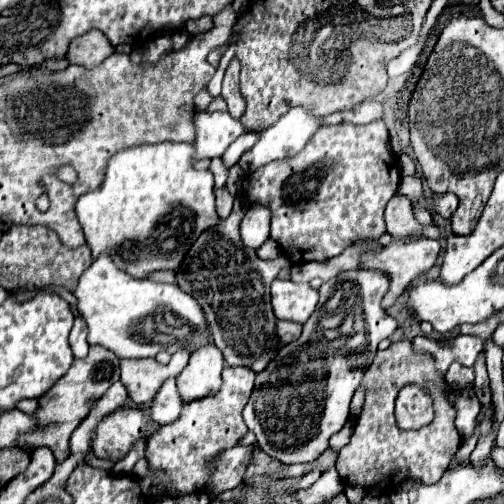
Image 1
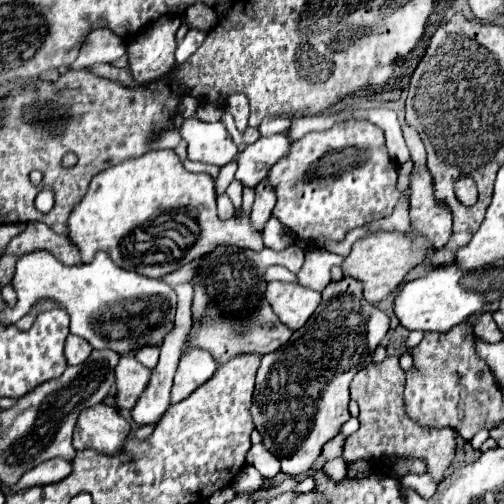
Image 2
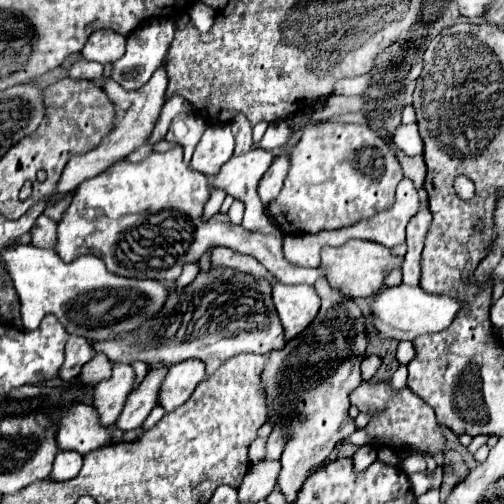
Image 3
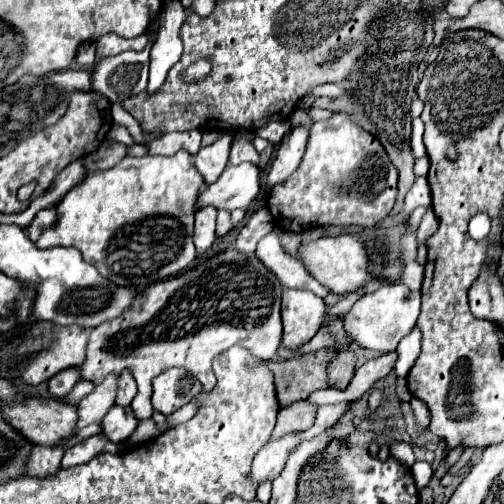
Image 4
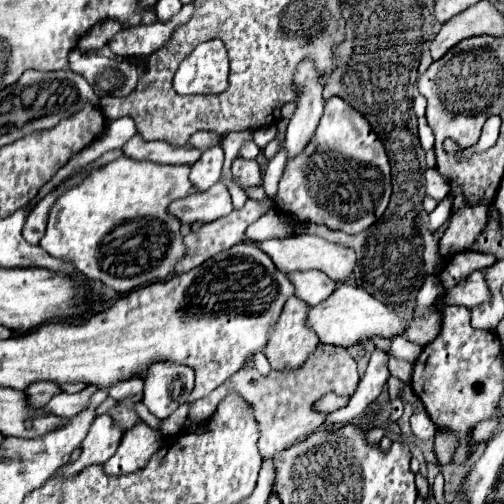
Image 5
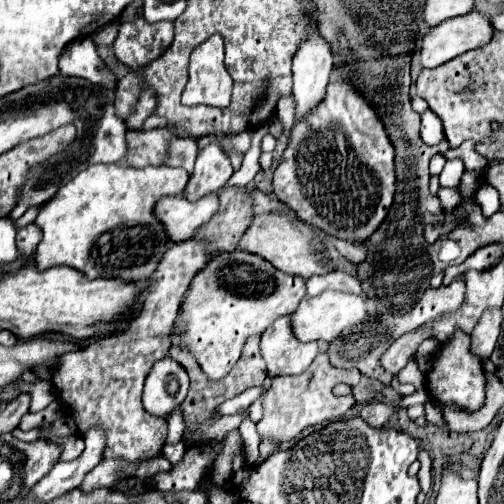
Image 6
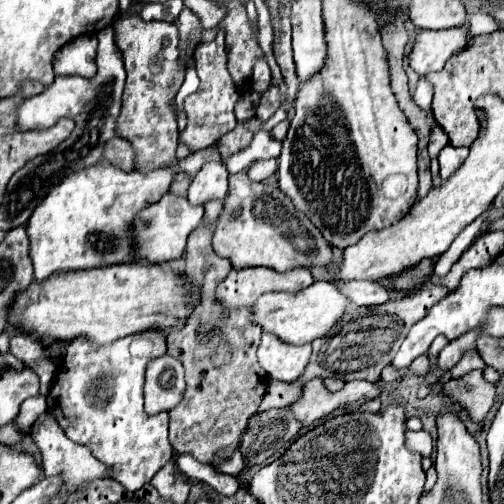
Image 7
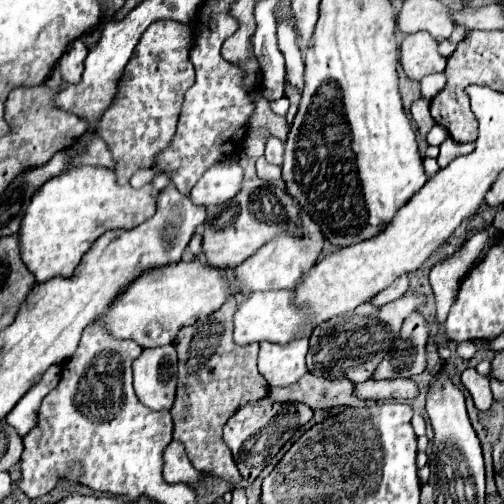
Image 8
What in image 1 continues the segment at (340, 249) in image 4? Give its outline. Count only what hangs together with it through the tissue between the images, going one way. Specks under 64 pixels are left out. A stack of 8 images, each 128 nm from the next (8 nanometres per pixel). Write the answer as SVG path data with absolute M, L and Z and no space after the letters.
M420 236L420 238L394 238L394 240L392 240L388 246L384 246L380 252L364 252L364 254L360 256L360 266L358 266L358 268L380 270L380 272L384 272L384 274L390 278L390 288L388 288L386 296L382 298L382 306L384 306L384 308L390 308L390 306L396 302L396 298L406 290L406 286L408 286L414 278L418 278L420 274L428 272L428 270L434 266L438 254L440 254L440 244L438 244L438 240L424 238L424 236Z

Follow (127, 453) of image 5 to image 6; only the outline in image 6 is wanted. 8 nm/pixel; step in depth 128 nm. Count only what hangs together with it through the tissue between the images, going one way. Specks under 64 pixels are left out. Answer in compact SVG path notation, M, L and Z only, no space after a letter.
M102 460L96 468L92 468L92 472L88 472L88 476L84 476L82 484L78 488L84 488L84 492L92 492L96 488L106 488L106 486L114 486L118 482L122 482L116 476L118 468L124 470L134 470L138 468L138 462L126 462L126 460Z

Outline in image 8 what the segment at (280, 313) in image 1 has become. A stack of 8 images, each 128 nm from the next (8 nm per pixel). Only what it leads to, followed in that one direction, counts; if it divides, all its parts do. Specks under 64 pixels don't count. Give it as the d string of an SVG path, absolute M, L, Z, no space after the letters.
M308 338L292 340L288 344L262 342L258 356L258 370L266 378L268 386L274 388L288 386L308 372L304 362L306 352L308 352Z

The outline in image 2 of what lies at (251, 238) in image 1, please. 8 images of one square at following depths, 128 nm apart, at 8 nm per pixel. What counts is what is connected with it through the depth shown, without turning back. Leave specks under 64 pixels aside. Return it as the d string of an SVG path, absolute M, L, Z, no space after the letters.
M264 178L256 188L256 200L254 200L254 206L252 206L252 226L254 230L262 230L264 224L268 222L268 218L272 216L272 208L276 204L276 194L274 194L274 188L268 184L268 178Z

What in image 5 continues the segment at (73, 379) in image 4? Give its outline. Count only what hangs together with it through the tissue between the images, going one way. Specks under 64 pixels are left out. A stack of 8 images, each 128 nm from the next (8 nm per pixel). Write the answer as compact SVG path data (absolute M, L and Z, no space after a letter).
M36 382L36 384L30 384L24 392L28 392L28 398L32 400L32 404L36 404L36 408L40 408L52 396L56 396L60 392L60 388L58 388L58 384L52 384L52 382Z

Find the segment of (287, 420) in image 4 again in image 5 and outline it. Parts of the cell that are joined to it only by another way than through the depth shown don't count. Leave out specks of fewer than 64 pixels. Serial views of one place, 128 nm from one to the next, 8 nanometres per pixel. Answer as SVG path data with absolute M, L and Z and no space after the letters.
M330 392L330 394L326 394L322 400L318 400L318 402L316 402L316 408L318 408L320 412L330 414L330 412L334 412L334 410L342 408L344 404L348 404L348 398L346 398L346 396L340 396L340 394Z

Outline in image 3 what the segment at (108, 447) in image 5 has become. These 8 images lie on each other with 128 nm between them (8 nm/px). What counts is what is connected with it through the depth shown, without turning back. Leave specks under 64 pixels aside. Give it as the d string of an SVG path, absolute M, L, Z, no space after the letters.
M156 368L148 372L142 384L128 396L114 428L128 432L128 430L136 430L142 426L150 410L158 404L158 390L166 374L168 374L168 368Z

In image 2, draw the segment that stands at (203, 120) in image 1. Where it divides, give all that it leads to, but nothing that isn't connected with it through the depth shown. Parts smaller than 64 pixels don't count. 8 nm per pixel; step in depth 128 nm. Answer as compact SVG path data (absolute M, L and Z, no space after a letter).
M188 118L184 120L180 134L188 142L188 158L194 162L222 168L238 154L238 146L232 142L222 122L206 124L198 118Z

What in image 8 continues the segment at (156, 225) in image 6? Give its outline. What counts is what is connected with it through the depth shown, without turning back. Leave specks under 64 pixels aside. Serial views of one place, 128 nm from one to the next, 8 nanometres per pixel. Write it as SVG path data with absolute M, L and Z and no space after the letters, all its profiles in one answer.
M72 166L48 180L28 206L20 224L20 256L38 282L54 276L74 276L82 256L108 230L130 230L156 212L152 184L136 190L130 184L116 184L114 170L96 166Z

